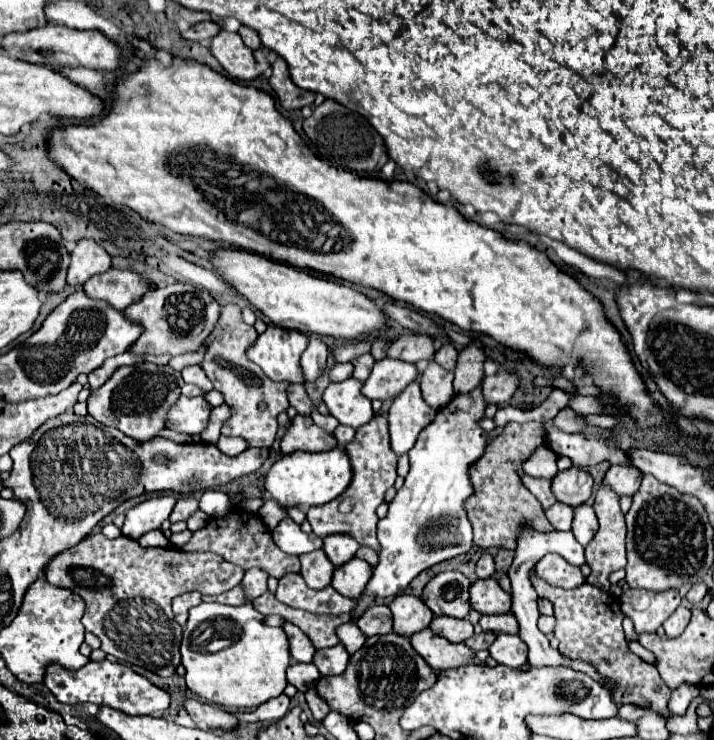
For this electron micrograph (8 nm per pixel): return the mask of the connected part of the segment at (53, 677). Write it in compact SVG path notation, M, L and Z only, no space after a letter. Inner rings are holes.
M108 659L100 663L88 661L82 669L76 669L76 671L70 671L56 663L48 665L44 675L44 685L56 695L58 701L68 705L90 701L94 705L114 707L128 715L158 715L170 707L170 695L164 689L152 685L146 677L138 675L130 667L120 663L110 663Z

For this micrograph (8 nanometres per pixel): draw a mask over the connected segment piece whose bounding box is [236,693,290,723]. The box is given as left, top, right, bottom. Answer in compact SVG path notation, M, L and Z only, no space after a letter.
M280 695L280 697L272 697L272 701L266 701L264 705L256 707L256 711L248 711L248 713L236 713L238 721L262 721L262 723L272 723L278 721L286 715L286 711L290 709L290 699L288 695Z

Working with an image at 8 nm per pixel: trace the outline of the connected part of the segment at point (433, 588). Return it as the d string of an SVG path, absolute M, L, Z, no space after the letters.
M446 571L428 581L422 593L422 601L434 615L448 615L464 619L470 613L468 601L470 581L458 571Z

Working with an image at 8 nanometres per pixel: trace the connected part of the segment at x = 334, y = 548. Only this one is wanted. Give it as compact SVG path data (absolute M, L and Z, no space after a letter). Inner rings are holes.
M334 533L330 537L324 537L322 541L324 541L324 545L322 545L324 553L328 555L328 559L336 567L340 567L346 561L350 561L356 555L356 549L358 549L356 539L354 537L348 537L346 533Z

